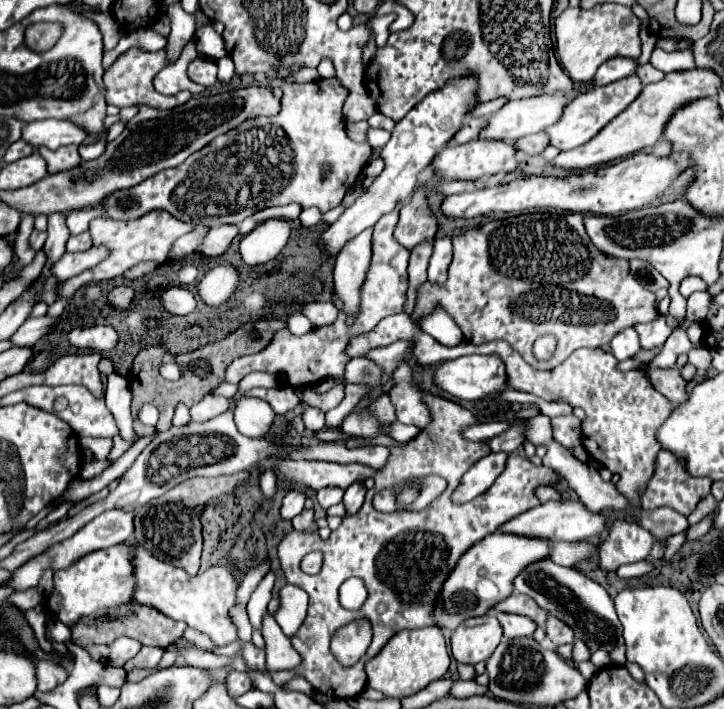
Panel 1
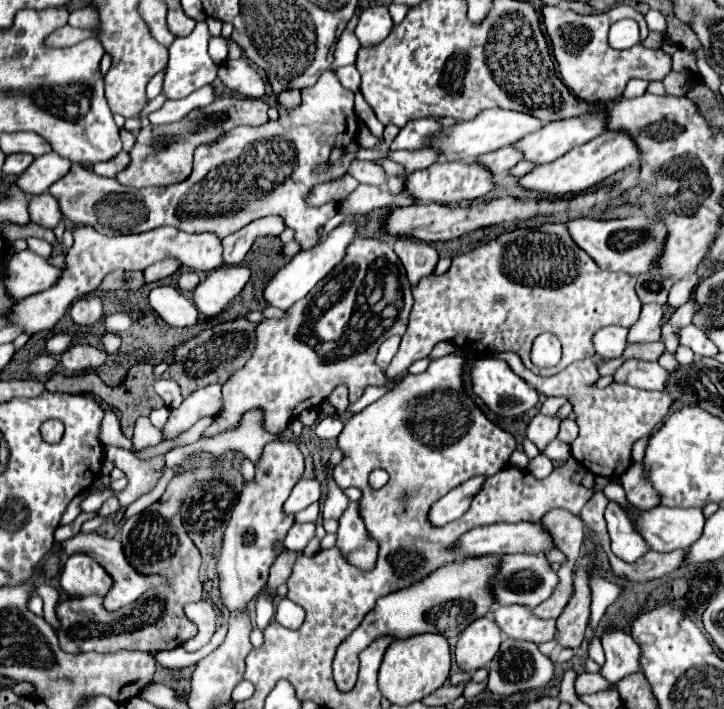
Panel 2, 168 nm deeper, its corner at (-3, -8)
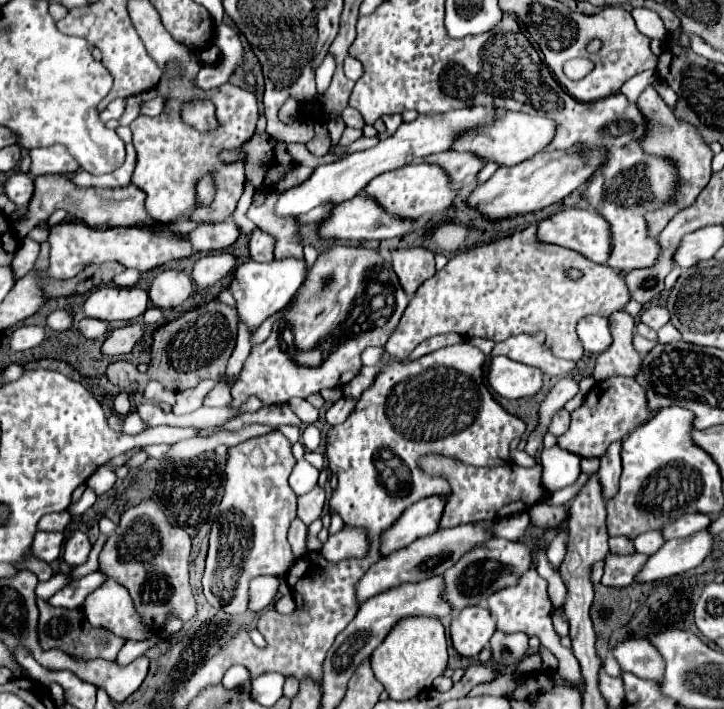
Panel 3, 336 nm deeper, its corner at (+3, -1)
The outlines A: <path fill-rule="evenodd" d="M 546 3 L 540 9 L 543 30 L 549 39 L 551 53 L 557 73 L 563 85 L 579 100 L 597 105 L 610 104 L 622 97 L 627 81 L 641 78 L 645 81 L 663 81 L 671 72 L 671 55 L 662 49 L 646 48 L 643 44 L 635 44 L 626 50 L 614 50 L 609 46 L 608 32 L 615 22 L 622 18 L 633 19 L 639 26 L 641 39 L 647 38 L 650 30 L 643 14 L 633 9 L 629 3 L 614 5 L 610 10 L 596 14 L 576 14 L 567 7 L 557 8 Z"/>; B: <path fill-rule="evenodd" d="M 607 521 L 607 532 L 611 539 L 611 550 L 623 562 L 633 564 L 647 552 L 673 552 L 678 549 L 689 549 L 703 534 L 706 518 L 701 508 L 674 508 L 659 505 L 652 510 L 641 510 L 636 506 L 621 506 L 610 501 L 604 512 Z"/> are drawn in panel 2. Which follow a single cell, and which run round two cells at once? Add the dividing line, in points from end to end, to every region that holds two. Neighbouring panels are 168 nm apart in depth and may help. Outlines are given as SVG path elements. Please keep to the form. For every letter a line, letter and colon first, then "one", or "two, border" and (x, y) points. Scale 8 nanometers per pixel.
A: one
B: two, border (622, 506), (621, 508), (626, 513), (632, 527), (650, 548)

